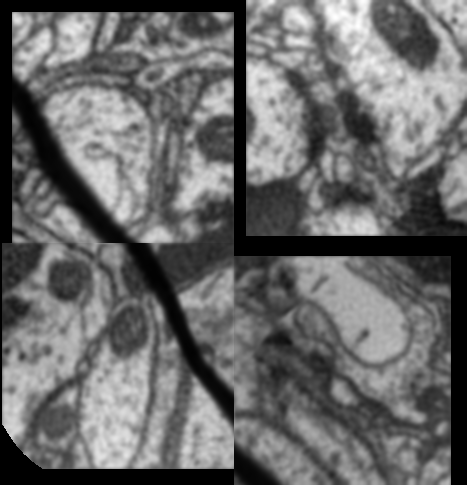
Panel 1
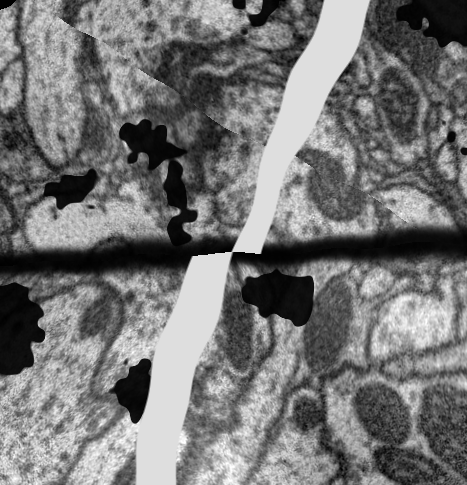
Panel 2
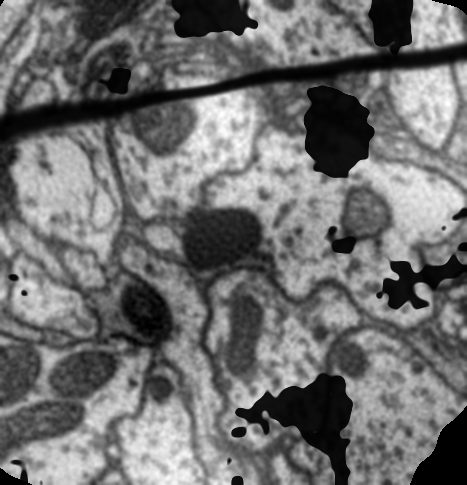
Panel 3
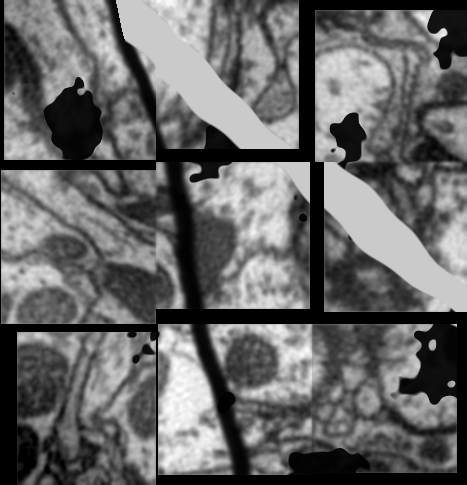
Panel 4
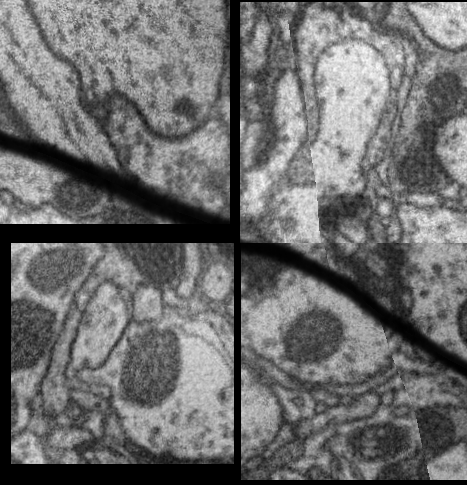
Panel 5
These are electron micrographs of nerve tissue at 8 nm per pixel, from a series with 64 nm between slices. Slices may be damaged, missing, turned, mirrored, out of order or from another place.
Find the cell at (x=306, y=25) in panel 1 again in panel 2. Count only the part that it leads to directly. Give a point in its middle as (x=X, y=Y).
(x=272, y=34)

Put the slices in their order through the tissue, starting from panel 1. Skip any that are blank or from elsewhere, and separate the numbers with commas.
1, 5, 4, 2, 3

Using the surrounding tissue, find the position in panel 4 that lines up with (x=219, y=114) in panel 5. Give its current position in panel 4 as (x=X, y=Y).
(x=176, y=116)

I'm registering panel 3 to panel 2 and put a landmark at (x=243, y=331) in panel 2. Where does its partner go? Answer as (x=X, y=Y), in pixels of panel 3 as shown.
(x=241, y=334)

